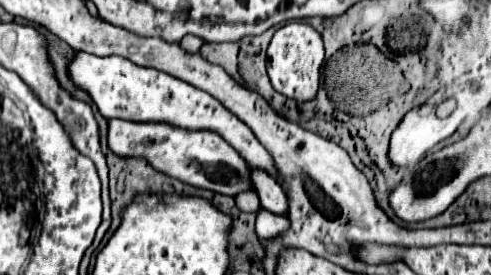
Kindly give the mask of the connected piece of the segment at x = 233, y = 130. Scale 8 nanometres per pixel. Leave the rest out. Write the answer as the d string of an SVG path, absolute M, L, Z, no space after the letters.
M77 51L75 57L67 63L67 75L75 87L89 93L91 101L97 105L99 113L105 119L117 117L117 119L131 119L131 121L155 121L155 123L159 121L191 131L213 131L221 135L235 151L239 151L239 155L243 155L243 159L249 165L259 167L269 175L277 177L275 165L271 165L271 157L267 155L265 147L259 145L255 135L251 135L251 129L235 115L231 115L231 111L227 111L211 95L195 89L193 85L181 79L165 75L157 69L139 67L119 55L97 57L85 51Z

